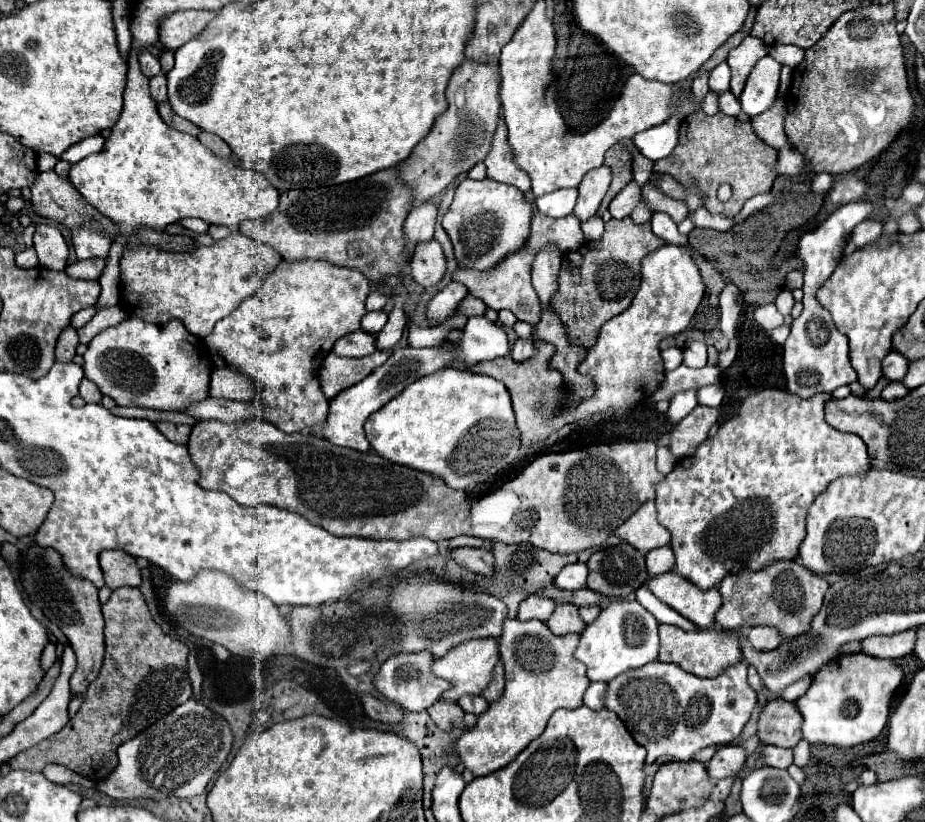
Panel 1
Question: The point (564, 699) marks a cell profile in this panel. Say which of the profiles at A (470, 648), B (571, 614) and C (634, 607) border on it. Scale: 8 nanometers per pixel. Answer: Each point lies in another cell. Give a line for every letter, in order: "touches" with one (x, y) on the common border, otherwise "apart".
A: touches (498, 650)
B: touches (559, 634)
C: touches (579, 660)

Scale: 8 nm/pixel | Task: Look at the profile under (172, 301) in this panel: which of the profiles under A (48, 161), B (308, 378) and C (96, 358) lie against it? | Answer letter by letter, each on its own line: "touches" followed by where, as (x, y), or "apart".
A: apart
B: touches (244, 299)
C: touches (167, 322)

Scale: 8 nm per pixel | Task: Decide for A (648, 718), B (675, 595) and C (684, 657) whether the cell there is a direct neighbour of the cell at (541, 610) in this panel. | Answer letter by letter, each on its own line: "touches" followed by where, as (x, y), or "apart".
A: apart
B: apart
C: apart

